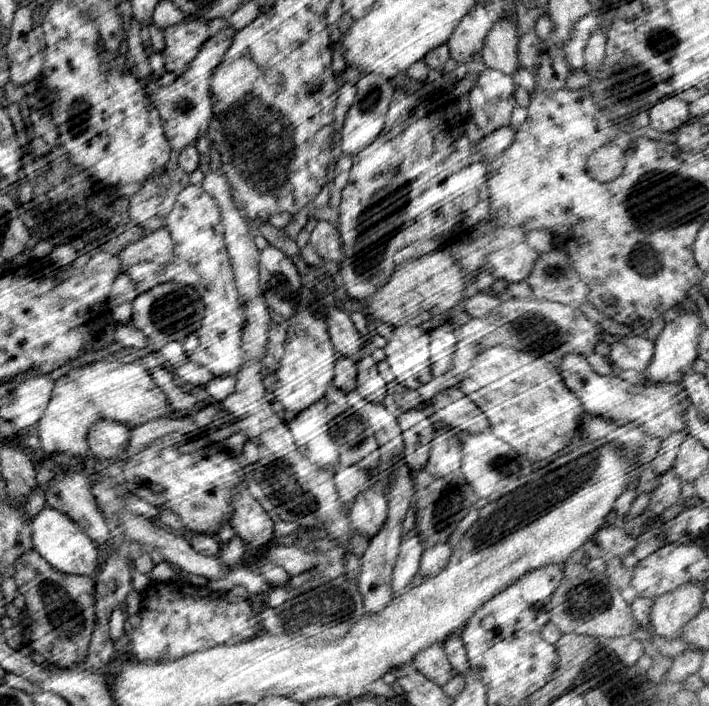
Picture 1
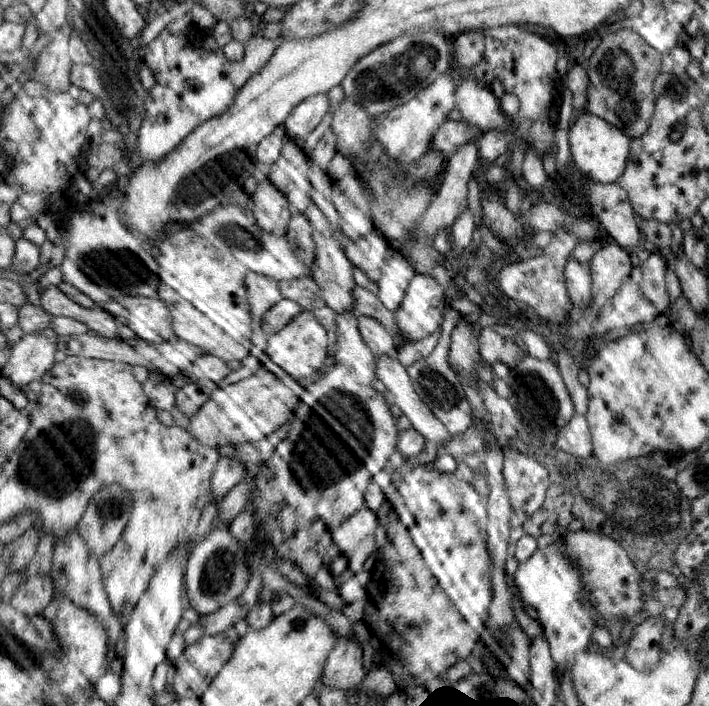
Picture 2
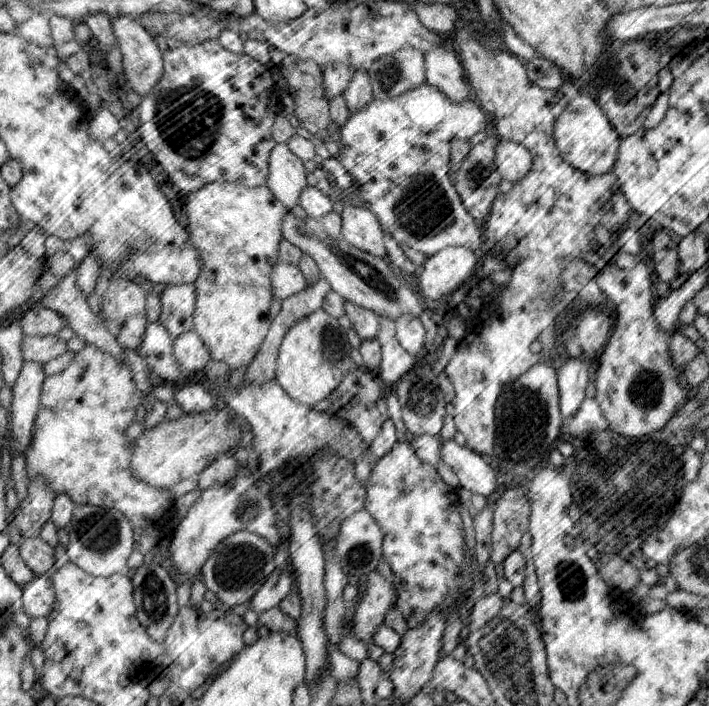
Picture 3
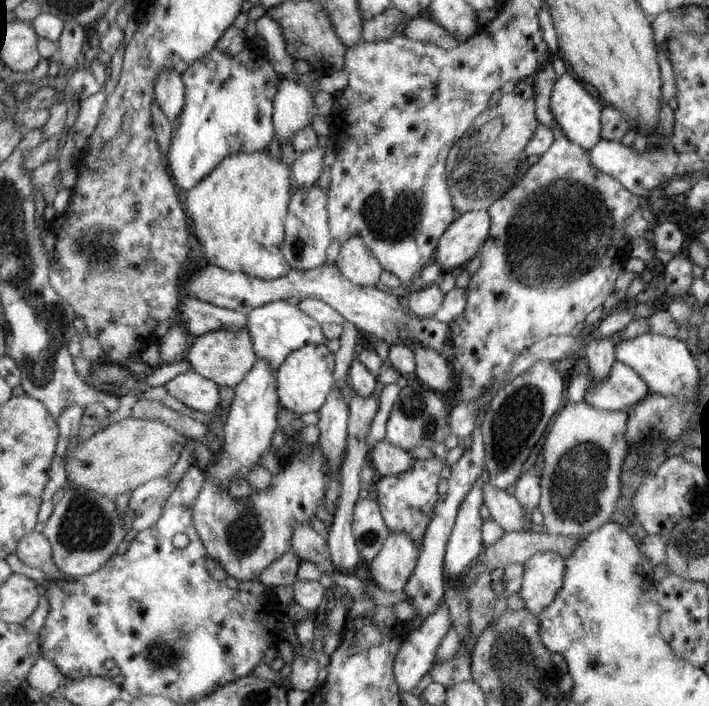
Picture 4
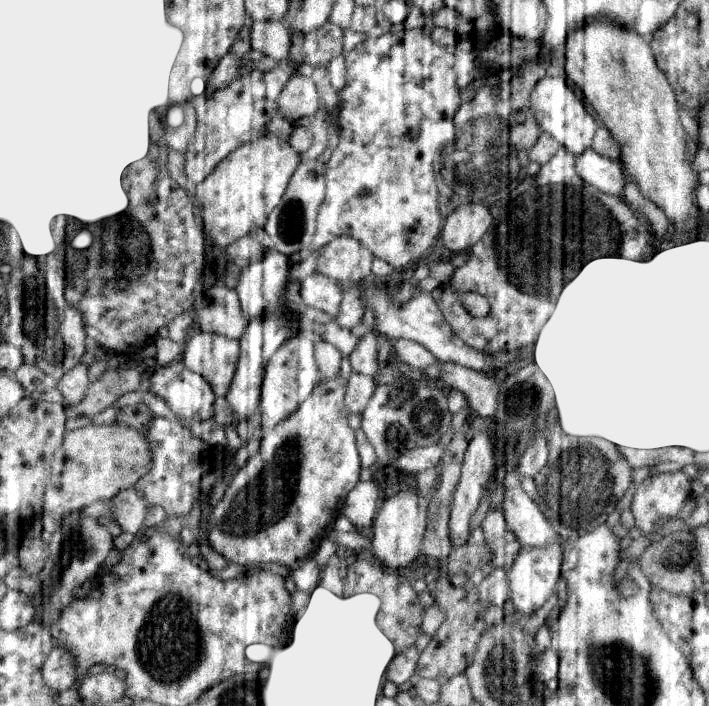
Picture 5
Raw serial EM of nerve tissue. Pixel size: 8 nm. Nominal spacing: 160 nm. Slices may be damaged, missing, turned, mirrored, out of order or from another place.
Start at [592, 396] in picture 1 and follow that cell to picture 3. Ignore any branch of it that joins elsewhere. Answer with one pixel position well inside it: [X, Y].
[178, 302]

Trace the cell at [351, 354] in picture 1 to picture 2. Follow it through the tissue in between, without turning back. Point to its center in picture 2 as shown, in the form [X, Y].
[394, 376]

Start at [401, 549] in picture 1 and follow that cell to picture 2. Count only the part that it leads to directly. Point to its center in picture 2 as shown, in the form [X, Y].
[311, 111]

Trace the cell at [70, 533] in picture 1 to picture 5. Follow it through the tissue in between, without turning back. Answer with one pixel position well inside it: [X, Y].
[558, 109]

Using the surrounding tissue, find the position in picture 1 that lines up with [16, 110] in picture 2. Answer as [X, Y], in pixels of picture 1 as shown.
[702, 596]

